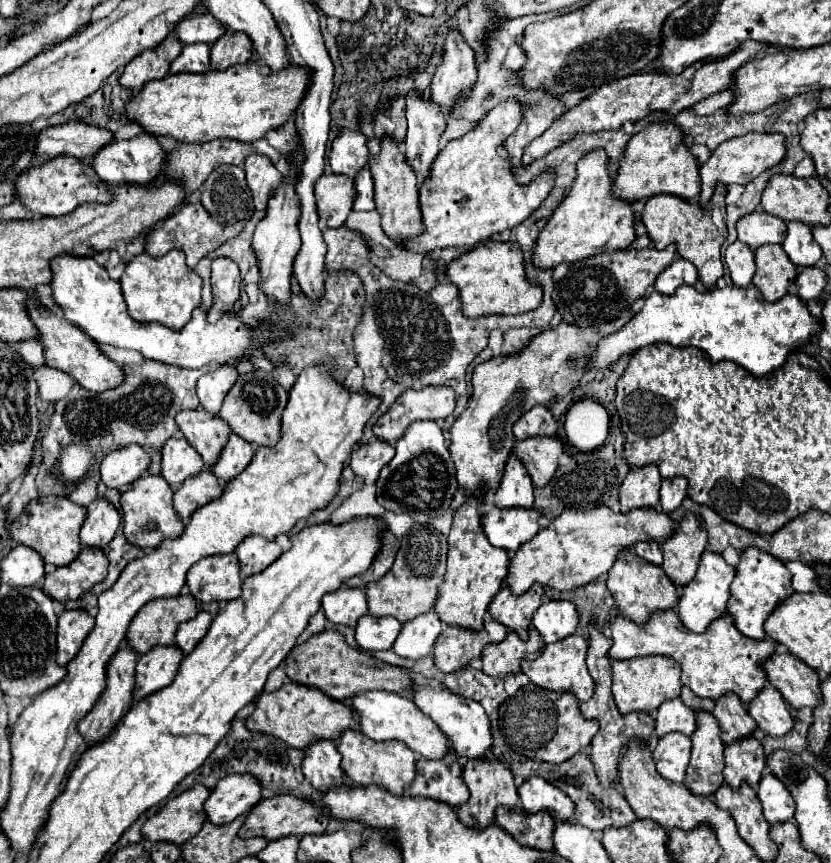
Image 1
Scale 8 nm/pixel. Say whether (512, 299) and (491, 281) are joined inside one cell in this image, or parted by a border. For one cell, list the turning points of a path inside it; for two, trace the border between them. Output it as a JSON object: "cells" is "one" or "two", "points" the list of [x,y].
{"cells":"one","points":[[502,290]]}

